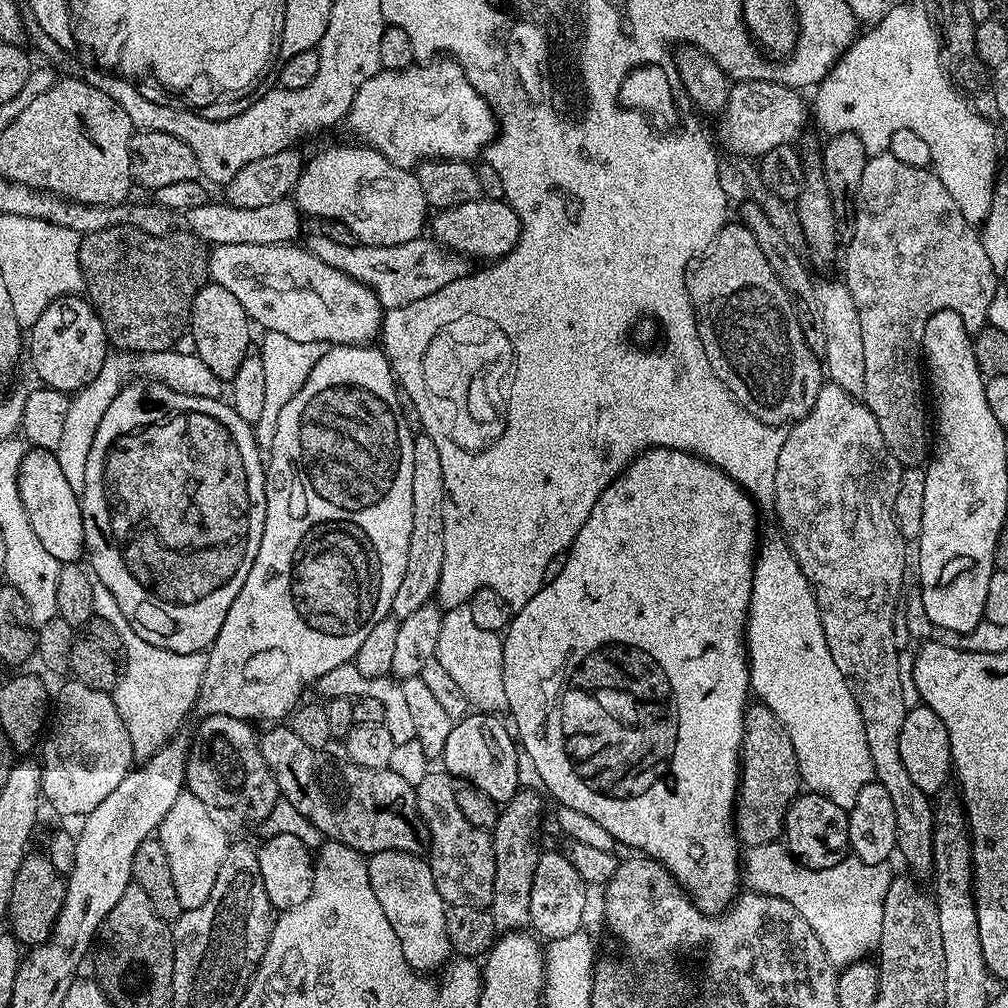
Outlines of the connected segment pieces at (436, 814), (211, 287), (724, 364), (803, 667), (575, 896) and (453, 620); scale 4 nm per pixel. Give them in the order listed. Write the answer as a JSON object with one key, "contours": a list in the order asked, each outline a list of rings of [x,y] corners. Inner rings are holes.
{"contours":[[[[430,770],[416,787],[419,812],[428,824],[428,861],[435,886],[446,904],[486,904],[492,899],[494,850],[491,833],[478,828],[466,820],[458,806],[457,785],[453,777],[443,770]]],[[[213,282],[201,286],[192,303],[190,336],[192,332],[192,340],[196,343],[195,355],[200,356],[220,380],[231,382],[235,378],[245,356],[249,355],[248,343],[252,340],[252,330],[254,328],[246,310],[225,287]]],[[[743,222],[725,223],[724,229],[712,240],[708,251],[691,265],[687,273],[688,293],[696,315],[698,338],[702,338],[702,350],[710,362],[712,372],[732,392],[732,397],[754,418],[784,428],[797,424],[810,414],[814,402],[818,402],[818,390],[826,383],[821,361],[806,346],[802,338],[802,326],[796,317],[796,306],[788,291],[778,282],[758,238]]],[[[783,538],[759,545],[746,643],[751,691],[786,726],[786,734],[794,742],[794,754],[798,754],[803,787],[830,798],[834,806],[852,808],[862,786],[874,780],[862,714],[848,679],[830,658],[816,595]]],[[[541,851],[538,870],[534,870],[534,890],[530,894],[531,927],[536,927],[535,931],[548,940],[564,938],[583,929],[586,924],[584,911],[588,908],[588,892],[590,892],[589,885],[584,883],[563,851]]],[[[459,604],[443,613],[435,657],[455,685],[466,694],[469,705],[475,711],[500,714],[507,709],[506,682],[502,682],[504,642],[501,633],[477,626],[467,604]]]]}

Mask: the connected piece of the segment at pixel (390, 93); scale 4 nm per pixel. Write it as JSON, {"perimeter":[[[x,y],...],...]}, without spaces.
{"perimeter":[[[433,58],[400,71],[382,70],[362,84],[354,96],[346,117],[346,125],[357,136],[359,143],[373,148],[394,166],[415,169],[425,160],[475,161],[496,138],[498,121],[488,99],[468,81],[464,68],[451,58]]]}

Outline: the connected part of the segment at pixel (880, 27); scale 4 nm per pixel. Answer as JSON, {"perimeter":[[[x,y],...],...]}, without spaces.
{"perimeter":[[[893,3],[875,27],[868,30],[865,36],[859,35],[851,48],[845,50],[824,80],[816,85],[814,94],[814,120],[820,123],[824,134],[856,134],[862,146],[866,146],[869,156],[881,156],[889,151],[891,138],[898,130],[914,130],[930,146],[931,167],[942,186],[946,186],[950,198],[954,198],[958,210],[962,210],[962,218],[966,218],[966,222],[973,226],[984,223],[986,214],[990,214],[990,198],[998,179],[996,132],[985,117],[976,113],[975,108],[944,73],[940,61],[940,37],[936,35],[936,27],[930,22],[923,3]]]}

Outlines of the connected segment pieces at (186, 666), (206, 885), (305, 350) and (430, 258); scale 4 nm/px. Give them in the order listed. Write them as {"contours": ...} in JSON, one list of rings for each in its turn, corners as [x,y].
{"contours":[[[[95,578],[90,582],[90,586],[94,589],[94,610],[96,611],[96,616],[101,620],[110,622],[110,626],[114,626],[114,630],[118,630],[118,634],[124,643],[126,663],[123,665],[120,678],[116,682],[114,699],[118,714],[121,715],[126,731],[130,734],[130,745],[133,747],[135,759],[143,762],[148,757],[153,756],[167,740],[172,739],[173,736],[181,731],[180,723],[187,718],[188,711],[191,713],[195,709],[196,699],[202,686],[202,674],[206,670],[208,652],[178,654],[165,648],[150,646],[150,642],[138,638],[138,634],[134,634],[134,630],[130,626],[130,622],[126,622],[122,610],[118,610],[118,602],[114,602],[114,594],[110,594],[110,590],[106,590],[106,586],[102,586],[102,582]]],[[[185,790],[178,798],[174,798],[174,806],[166,810],[158,829],[158,838],[170,862],[170,874],[174,877],[174,891],[178,894],[181,909],[202,906],[202,902],[210,898],[210,890],[214,890],[222,858],[226,858],[228,853],[229,833],[224,832],[214,818],[210,818],[206,806],[202,806],[192,792]]],[[[265,331],[264,341],[260,344],[258,355],[266,372],[266,398],[263,399],[262,416],[254,425],[257,446],[261,450],[270,450],[274,446],[274,434],[278,430],[278,414],[282,414],[282,406],[302,390],[306,378],[310,378],[310,370],[326,354],[330,345],[320,342],[294,342],[286,335]]],[[[316,234],[306,242],[306,248],[322,262],[372,290],[384,310],[410,306],[410,302],[418,302],[418,298],[426,298],[470,272],[469,257],[451,252],[431,238],[402,242],[398,246],[370,246],[359,242],[354,246],[338,246],[338,242],[330,242],[330,238]]]]}

